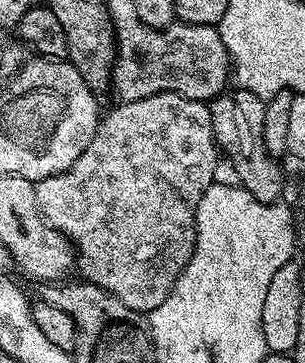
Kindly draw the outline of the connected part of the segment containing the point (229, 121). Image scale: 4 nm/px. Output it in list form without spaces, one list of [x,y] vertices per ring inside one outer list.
[[[237,89],[234,92],[234,95],[222,93],[209,103],[211,125],[220,154],[229,159],[231,165],[235,165],[240,186],[249,190],[251,195],[261,202],[278,202],[285,191],[285,175],[277,164],[280,162],[271,153],[267,153],[267,145],[263,145],[263,113],[266,100],[250,91]]]

